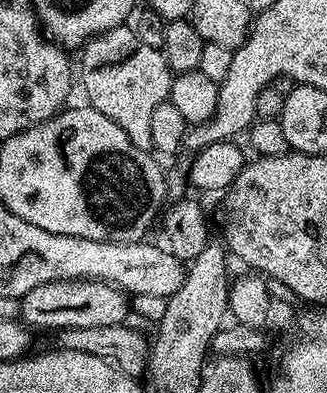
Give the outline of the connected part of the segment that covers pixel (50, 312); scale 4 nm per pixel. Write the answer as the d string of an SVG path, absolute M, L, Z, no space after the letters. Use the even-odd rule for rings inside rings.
M53 280L36 290L28 290L20 298L22 313L20 319L31 329L79 328L80 326L112 326L123 323L127 318L128 296L120 288L113 288L99 280Z

